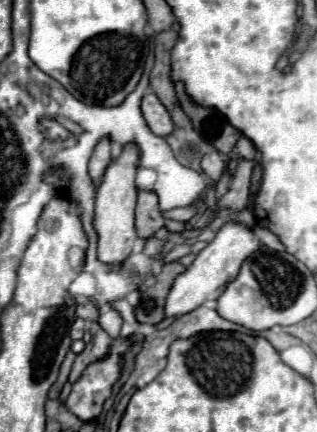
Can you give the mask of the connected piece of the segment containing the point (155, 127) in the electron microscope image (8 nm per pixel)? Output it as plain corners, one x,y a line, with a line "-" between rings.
146,91
144,93
140,109
142,109
142,115
144,115
148,127
152,129
152,133
156,133
160,137
166,137
168,133
172,133
174,123
170,119
166,107
158,101
158,97
152,91

